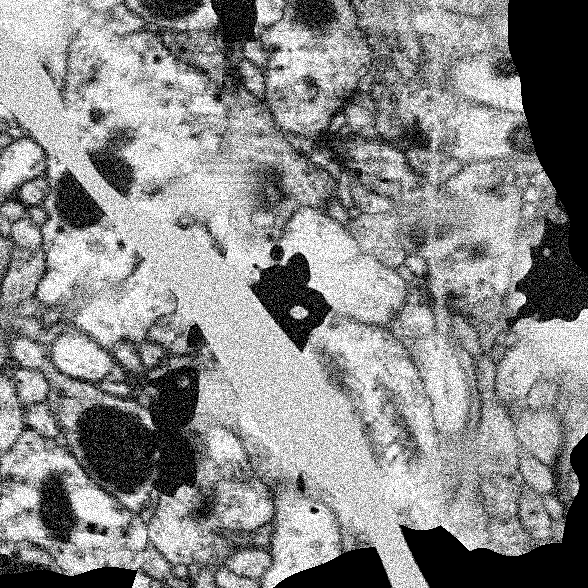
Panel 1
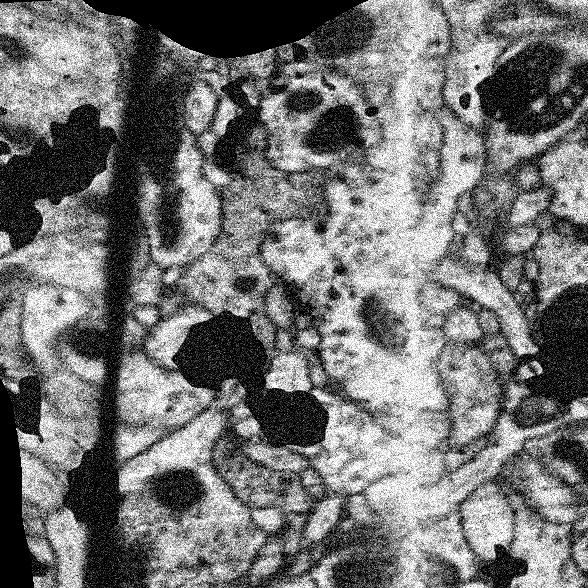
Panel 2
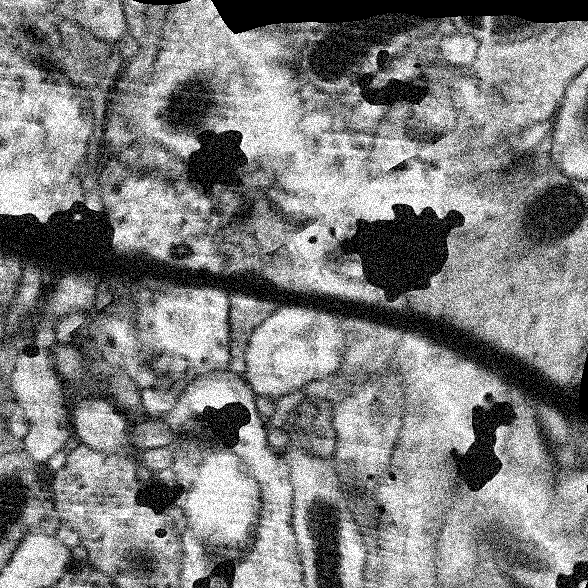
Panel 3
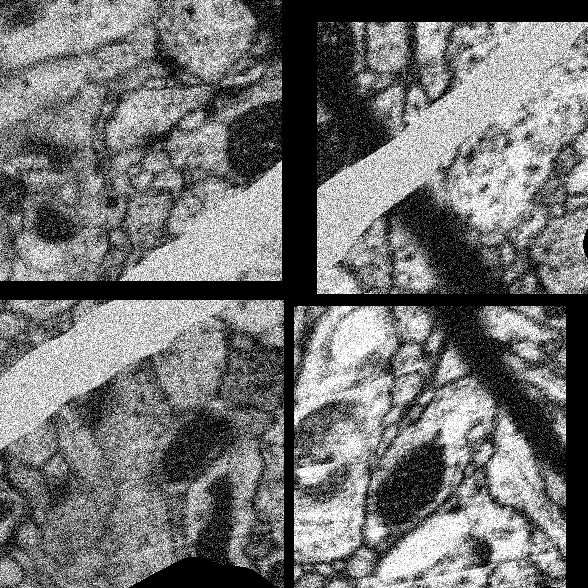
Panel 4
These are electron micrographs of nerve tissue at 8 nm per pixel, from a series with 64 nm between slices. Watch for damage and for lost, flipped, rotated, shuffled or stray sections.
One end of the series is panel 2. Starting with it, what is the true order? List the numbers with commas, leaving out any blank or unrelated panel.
2, 1, 4, 3

